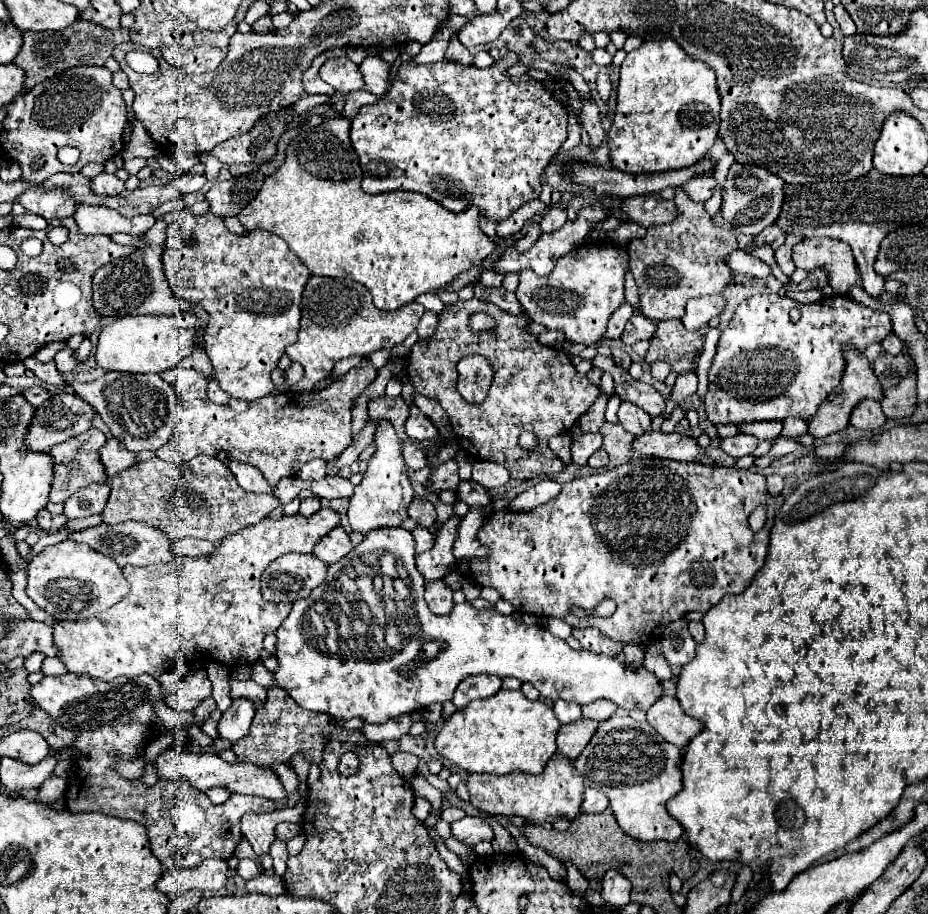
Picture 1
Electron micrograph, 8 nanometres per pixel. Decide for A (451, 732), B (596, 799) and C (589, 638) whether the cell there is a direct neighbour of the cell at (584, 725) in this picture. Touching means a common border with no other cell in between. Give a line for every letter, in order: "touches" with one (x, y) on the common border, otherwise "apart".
A: touches (555, 738)
B: apart
C: apart

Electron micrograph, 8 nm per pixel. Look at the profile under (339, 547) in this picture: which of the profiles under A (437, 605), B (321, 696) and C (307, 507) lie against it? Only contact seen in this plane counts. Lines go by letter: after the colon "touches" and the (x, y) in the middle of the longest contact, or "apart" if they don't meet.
A: apart
B: touches (340, 558)
C: apart

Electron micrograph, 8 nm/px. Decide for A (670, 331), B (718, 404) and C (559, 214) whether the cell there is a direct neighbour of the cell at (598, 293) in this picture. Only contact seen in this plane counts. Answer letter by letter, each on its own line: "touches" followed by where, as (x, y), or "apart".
A: apart
B: apart
C: apart

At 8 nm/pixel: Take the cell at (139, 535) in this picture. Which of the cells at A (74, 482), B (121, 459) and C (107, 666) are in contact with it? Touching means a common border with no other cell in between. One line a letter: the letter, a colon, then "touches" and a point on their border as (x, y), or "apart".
A: apart
B: apart
C: touches (149, 564)

